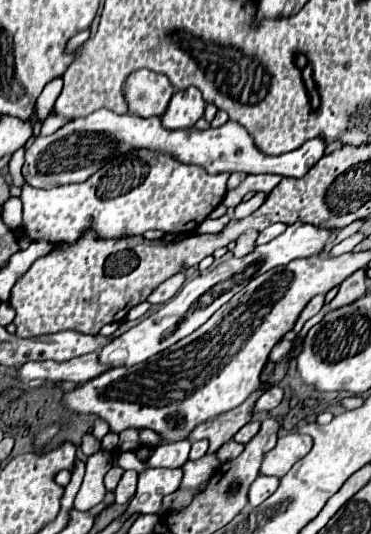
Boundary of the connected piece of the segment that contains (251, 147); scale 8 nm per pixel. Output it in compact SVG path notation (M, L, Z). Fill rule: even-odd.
M98 110L86 118L76 118L62 126L52 136L38 136L34 144L26 150L22 176L34 188L54 188L62 184L76 184L88 180L96 170L100 170L112 156L124 154L134 148L160 150L176 156L180 162L198 164L208 174L220 172L246 172L246 174L278 174L282 178L302 178L322 156L324 140L308 140L298 150L280 156L264 156L254 144L252 136L238 122L226 122L220 128L210 130L166 130L160 118L138 118L138 116L116 116L108 110Z

